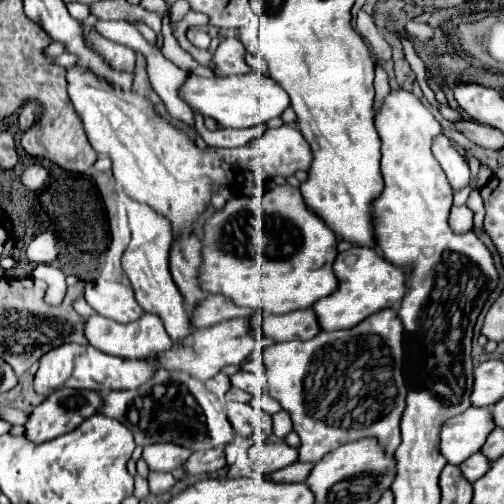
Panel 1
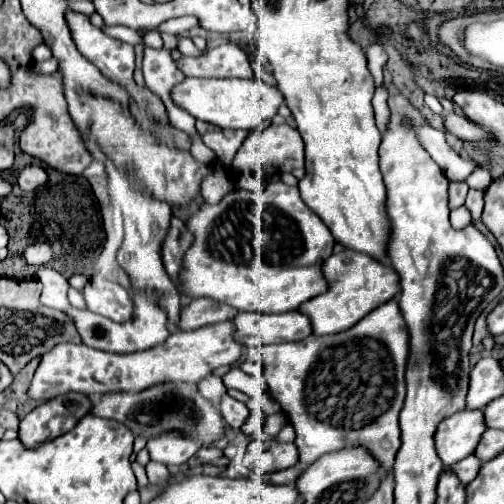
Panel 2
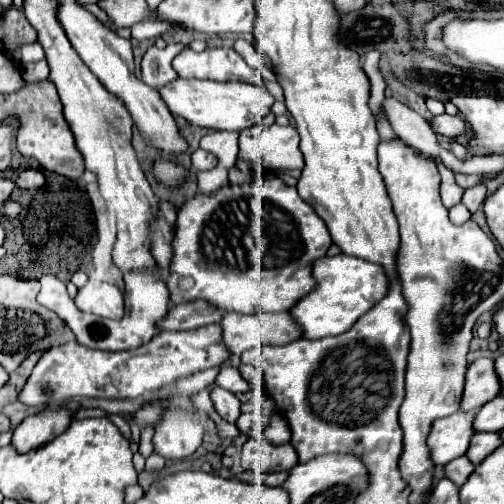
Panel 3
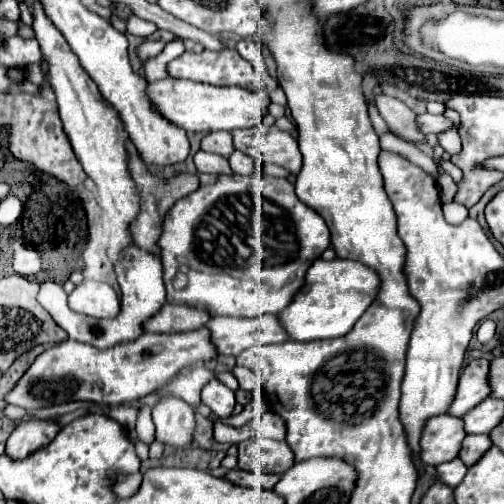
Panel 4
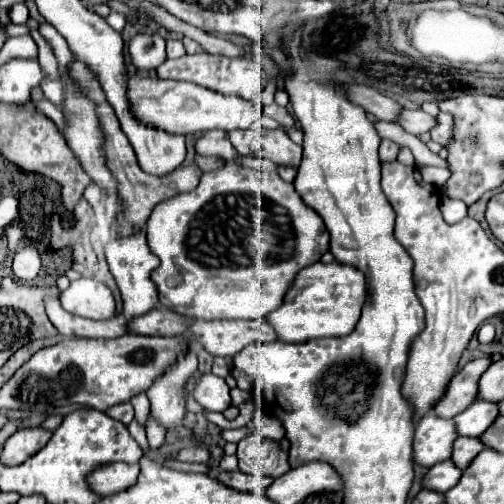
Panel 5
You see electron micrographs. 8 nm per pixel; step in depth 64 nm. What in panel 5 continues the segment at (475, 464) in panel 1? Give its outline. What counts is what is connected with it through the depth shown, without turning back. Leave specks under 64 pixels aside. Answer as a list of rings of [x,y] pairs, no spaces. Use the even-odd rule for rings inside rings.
[[[446,460],[446,462],[440,462],[440,464],[434,464],[426,476],[422,478],[422,488],[426,490],[432,490],[432,492],[448,492],[452,486],[456,486],[456,482],[460,480],[462,476],[462,470],[454,466],[454,462]]]

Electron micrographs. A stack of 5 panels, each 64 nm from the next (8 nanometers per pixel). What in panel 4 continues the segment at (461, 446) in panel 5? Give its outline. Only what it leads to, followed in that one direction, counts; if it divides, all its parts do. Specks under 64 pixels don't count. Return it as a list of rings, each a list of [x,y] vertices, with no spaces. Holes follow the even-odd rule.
[[[480,434],[480,436],[466,436],[464,444],[458,452],[458,458],[464,460],[466,466],[472,466],[488,448],[492,446],[490,436],[488,434]]]

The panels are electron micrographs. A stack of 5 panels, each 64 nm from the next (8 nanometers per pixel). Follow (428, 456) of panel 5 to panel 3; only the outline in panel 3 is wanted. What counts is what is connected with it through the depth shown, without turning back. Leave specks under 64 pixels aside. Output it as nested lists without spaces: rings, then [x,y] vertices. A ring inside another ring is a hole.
[[[454,412],[452,416],[440,418],[432,422],[432,430],[428,434],[428,450],[434,464],[444,466],[446,462],[464,456],[470,438],[474,434],[472,414]]]

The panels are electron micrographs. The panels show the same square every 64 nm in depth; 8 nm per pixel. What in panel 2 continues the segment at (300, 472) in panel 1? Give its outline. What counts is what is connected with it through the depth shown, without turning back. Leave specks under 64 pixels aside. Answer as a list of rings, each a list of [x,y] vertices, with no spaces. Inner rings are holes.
[[[292,466],[292,468],[286,468],[286,470],[280,470],[280,472],[272,472],[272,474],[266,474],[262,476],[266,482],[270,484],[292,484],[300,474],[300,468]]]

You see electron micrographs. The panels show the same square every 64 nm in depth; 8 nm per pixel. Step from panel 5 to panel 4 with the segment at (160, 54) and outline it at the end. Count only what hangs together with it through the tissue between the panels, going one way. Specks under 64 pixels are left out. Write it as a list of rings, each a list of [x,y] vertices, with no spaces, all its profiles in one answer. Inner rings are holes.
[[[144,40],[144,42],[140,42],[140,46],[138,46],[136,54],[138,54],[140,62],[144,64],[144,62],[148,62],[148,60],[156,58],[162,50],[164,50],[164,44],[162,44],[160,40]]]

